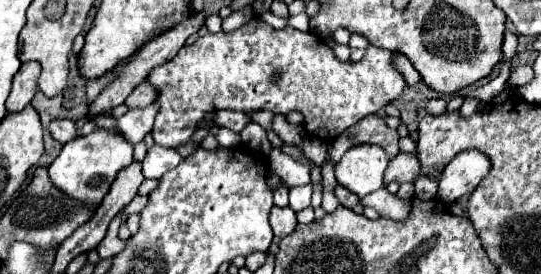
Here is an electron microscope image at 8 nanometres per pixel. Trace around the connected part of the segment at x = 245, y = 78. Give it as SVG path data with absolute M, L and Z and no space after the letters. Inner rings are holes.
M253 18L233 32L209 32L149 72L147 78L157 88L157 102L161 104L153 138L161 146L177 148L189 142L205 112L229 108L241 112L271 110L275 114L299 110L305 116L307 134L333 140L357 120L401 96L405 78L393 62L395 56L397 52L367 46L359 62L341 62L317 34L289 26L275 30L261 18Z

